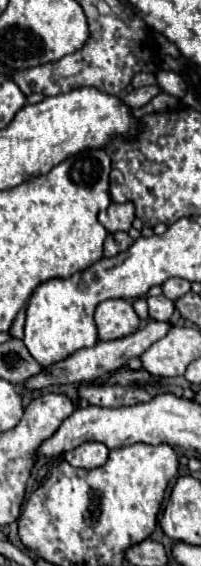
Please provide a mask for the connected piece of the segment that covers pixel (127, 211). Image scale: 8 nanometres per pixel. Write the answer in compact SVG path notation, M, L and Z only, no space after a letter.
M112 202L108 210L102 212L98 218L100 218L100 224L108 232L118 232L118 230L128 232L134 222L134 204L132 202L124 202L124 204Z

